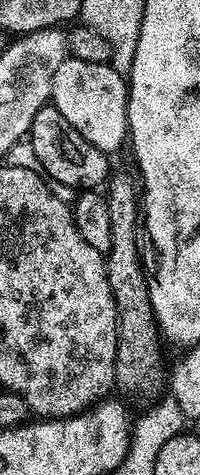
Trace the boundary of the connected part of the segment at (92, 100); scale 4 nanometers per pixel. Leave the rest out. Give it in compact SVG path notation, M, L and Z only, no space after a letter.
M66 58L63 66L59 66L59 70L55 70L51 97L52 107L57 108L59 114L63 114L63 118L67 118L67 122L71 122L71 126L75 126L75 130L79 130L79 134L83 134L83 138L87 138L87 142L91 142L91 146L103 150L106 154L114 154L113 152L120 150L121 143L123 145L126 143L129 135L128 101L129 90L126 77L122 73L116 72L112 63L100 64L99 62L83 62Z

